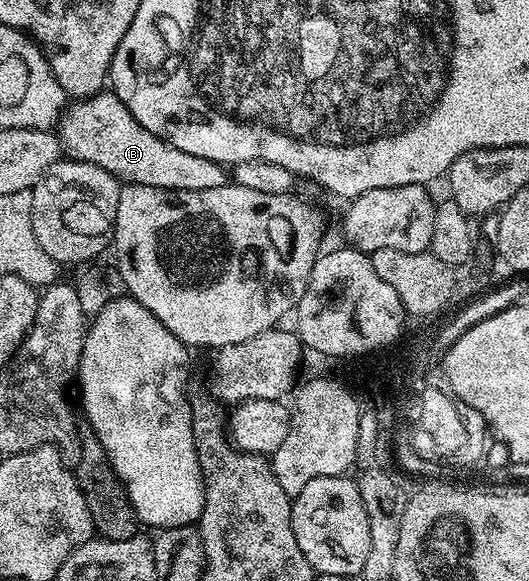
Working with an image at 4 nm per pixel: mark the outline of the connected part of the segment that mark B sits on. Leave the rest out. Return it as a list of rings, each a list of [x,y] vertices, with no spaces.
[[[101,91],[93,97],[73,100],[58,122],[58,136],[63,152],[71,160],[94,163],[110,171],[110,175],[114,175],[121,183],[177,191],[210,191],[210,187],[222,187],[230,181],[229,170],[219,161],[202,159],[202,155],[190,155],[190,151],[178,151],[178,147],[164,141],[157,133],[146,131],[146,127],[142,127],[142,123],[138,123],[138,119],[126,111],[126,103],[122,103],[122,99],[118,99],[111,91]]]

